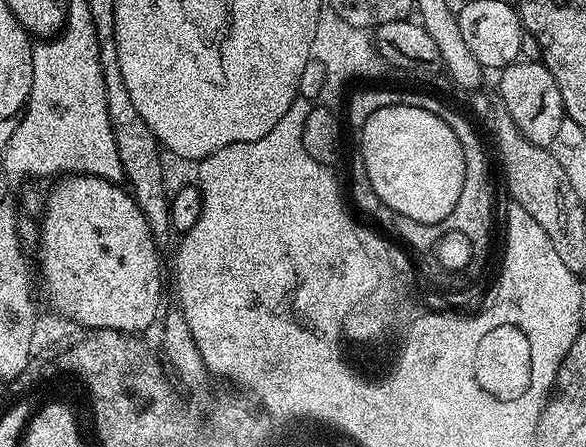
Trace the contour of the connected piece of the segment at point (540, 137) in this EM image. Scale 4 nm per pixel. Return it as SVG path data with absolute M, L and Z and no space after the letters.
M518 59L507 68L500 70L501 77L501 101L504 112L511 115L511 119L515 123L515 127L519 127L521 134L531 143L552 146L556 142L558 135L563 132L563 124L566 120L565 108L563 107L563 99L559 95L559 87L555 83L555 75L551 75L551 71L547 71L547 67L542 65L537 59Z

